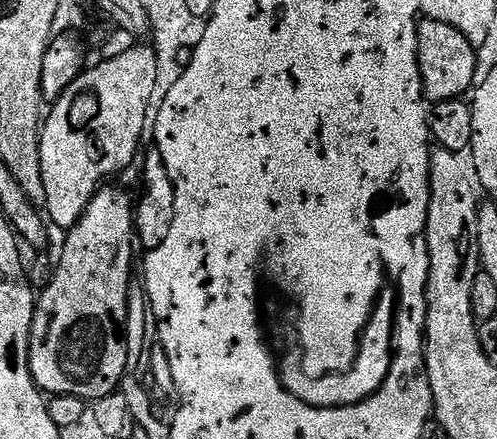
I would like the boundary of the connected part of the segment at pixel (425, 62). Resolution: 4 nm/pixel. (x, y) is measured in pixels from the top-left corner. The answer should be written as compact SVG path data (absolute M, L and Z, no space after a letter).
M431 17L421 18L417 22L416 56L420 62L420 80L424 86L424 97L429 104L461 98L465 94L463 91L477 82L476 51L477 48L472 42L462 33L458 33L454 25L434 21Z

